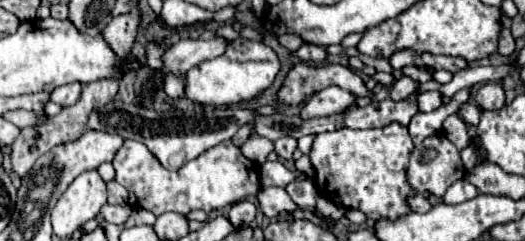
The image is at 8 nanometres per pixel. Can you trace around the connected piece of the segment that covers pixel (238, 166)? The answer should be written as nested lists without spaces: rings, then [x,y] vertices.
[[[125,140],[121,150],[117,152],[115,160],[115,180],[127,188],[133,204],[139,204],[141,208],[153,212],[155,216],[161,216],[163,212],[179,212],[189,214],[193,210],[217,210],[235,202],[241,202],[249,196],[255,196],[261,188],[259,184],[259,166],[251,164],[241,154],[241,148],[235,146],[231,140],[225,140],[195,160],[187,162],[179,170],[171,172],[161,166],[161,162],[147,150],[145,144],[135,140]]]

